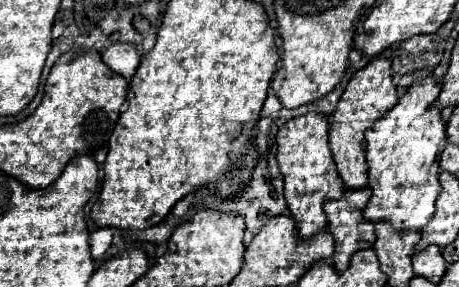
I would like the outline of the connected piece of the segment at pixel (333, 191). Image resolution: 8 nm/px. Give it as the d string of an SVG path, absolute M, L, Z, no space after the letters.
M307 112L299 118L293 118L277 132L277 162L285 180L285 200L303 238L309 238L327 226L323 200L339 198L345 192L343 180L329 150L327 136L329 118L317 112Z

